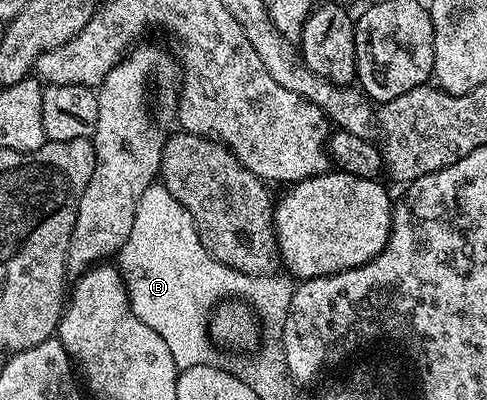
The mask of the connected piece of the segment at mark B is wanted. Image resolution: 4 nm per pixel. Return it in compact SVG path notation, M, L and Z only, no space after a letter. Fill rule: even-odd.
M154 182L139 194L135 226L131 226L131 235L123 242L115 264L121 269L135 318L147 322L167 342L167 350L171 350L179 370L214 359L207 321L218 304L236 298L256 313L260 323L262 320L280 326L287 318L295 287L288 275L249 276L217 261L203 248L191 214L161 182Z

